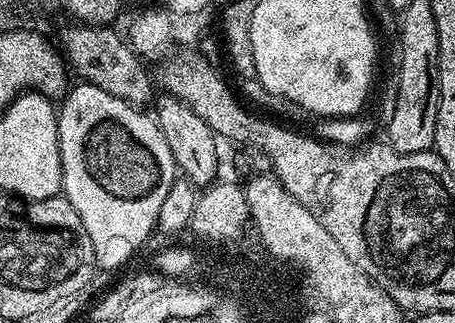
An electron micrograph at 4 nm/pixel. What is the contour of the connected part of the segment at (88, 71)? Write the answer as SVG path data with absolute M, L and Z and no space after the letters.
M68 23L60 33L59 48L62 50L71 72L76 73L81 82L102 87L115 97L121 97L126 103L137 107L148 107L153 104L154 81L148 78L148 69L141 56L132 49L123 36L115 33L115 28L103 25L85 27L80 23Z

